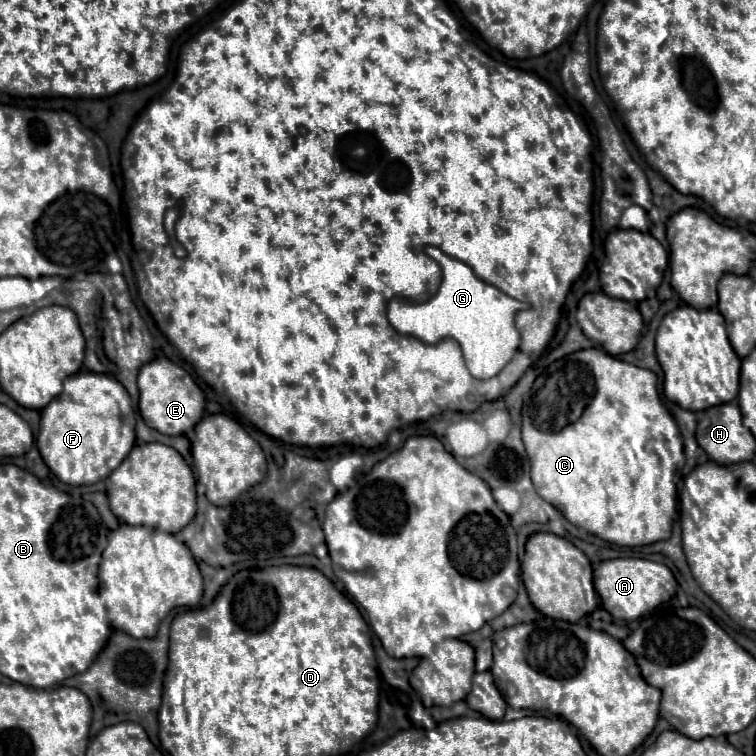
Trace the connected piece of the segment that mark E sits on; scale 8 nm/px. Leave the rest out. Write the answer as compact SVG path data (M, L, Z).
M160 357L146 363L138 375L138 389L140 389L140 413L148 427L164 433L164 435L186 435L196 427L196 423L204 415L204 393L194 383L190 373L182 367L174 365L170 359Z

